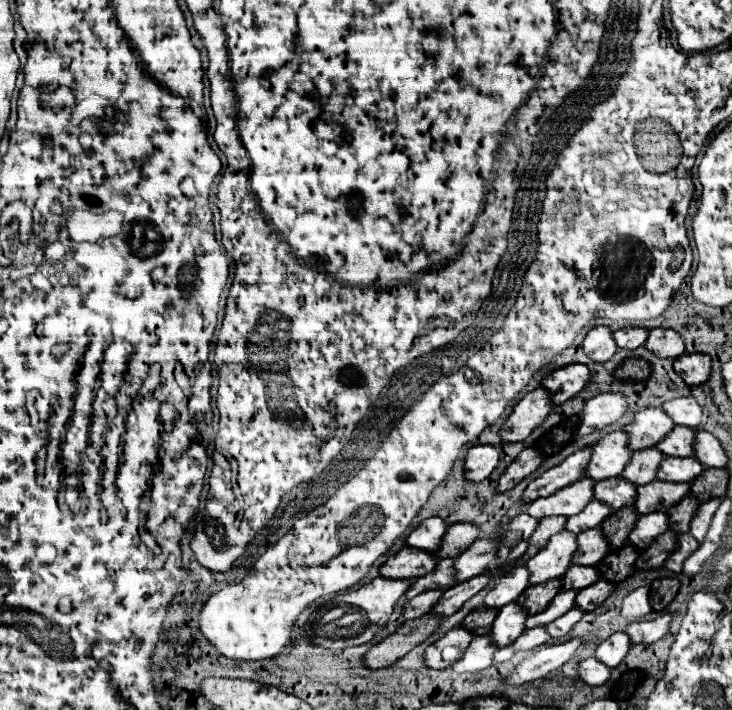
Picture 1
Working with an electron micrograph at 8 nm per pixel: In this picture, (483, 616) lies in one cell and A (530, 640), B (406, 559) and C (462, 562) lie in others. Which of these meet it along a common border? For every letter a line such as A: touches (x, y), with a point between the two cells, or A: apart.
A: apart
B: apart
C: apart

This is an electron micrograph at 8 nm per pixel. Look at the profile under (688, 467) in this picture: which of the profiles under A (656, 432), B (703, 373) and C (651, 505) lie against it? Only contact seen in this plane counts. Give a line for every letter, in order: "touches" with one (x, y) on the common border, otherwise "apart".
A: apart
B: apart
C: touches (672, 481)

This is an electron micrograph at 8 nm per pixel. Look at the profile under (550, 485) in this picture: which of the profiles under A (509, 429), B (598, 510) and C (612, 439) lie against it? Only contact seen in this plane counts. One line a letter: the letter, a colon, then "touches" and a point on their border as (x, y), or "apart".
A: apart
B: apart
C: touches (587, 461)

